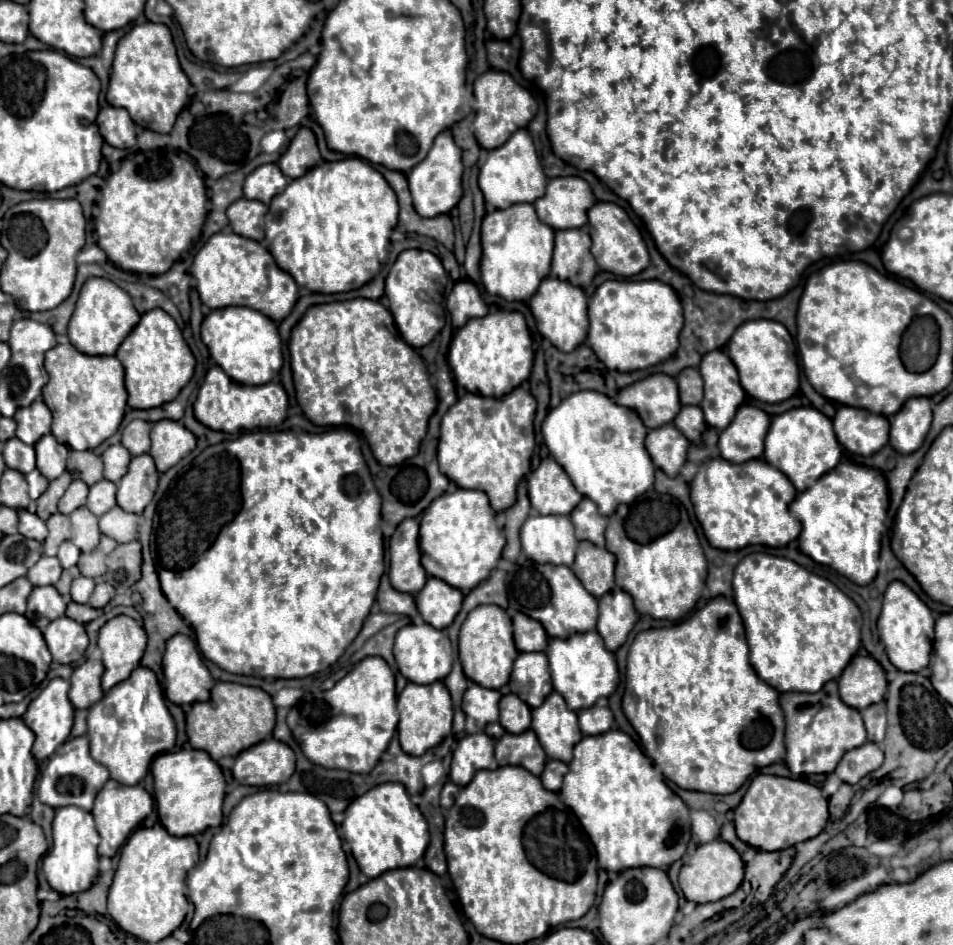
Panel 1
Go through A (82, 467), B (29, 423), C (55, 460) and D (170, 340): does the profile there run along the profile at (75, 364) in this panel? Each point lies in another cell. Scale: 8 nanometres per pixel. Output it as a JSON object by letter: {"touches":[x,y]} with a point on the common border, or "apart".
{"A":{"touches":[82,450]},"B":{"touches":[49,411]},"C":{"touches":[60,441]},"D":{"touches":[123,377]}}

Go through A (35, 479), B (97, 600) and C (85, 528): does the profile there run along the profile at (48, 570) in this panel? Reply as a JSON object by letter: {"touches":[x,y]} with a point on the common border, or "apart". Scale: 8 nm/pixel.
{"A":"apart","B":"apart","C":"apart"}

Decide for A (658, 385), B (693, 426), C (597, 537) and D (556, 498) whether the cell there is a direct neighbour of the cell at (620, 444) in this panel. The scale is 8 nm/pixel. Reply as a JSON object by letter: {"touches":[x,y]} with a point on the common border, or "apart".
{"A":{"touches":[631,409]},"B":"apart","C":{"touches":[596,506]},"D":{"touches":[567,475]}}

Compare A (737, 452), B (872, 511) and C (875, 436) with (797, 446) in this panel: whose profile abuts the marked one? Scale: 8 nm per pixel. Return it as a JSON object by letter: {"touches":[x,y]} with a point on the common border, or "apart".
{"A":{"touches":[765,436]},"B":{"touches":[820,476]},"C":{"touches":[836,436]}}

